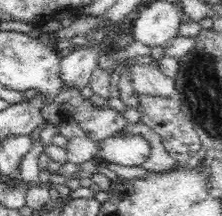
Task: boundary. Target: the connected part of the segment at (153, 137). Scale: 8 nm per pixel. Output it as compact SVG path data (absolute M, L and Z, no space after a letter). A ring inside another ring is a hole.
M129 121L124 127L124 134L140 134L145 138L150 146L150 155L140 166L146 170L154 172L163 172L177 167L179 164L176 159L172 159L161 142L160 135L150 126L140 121Z

